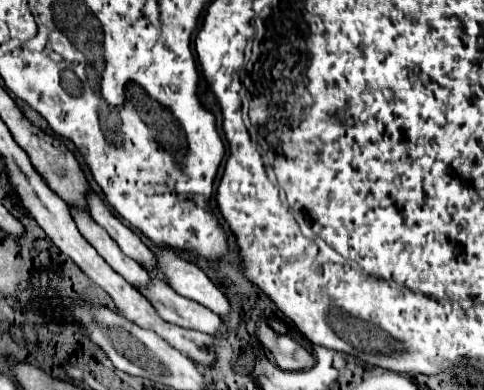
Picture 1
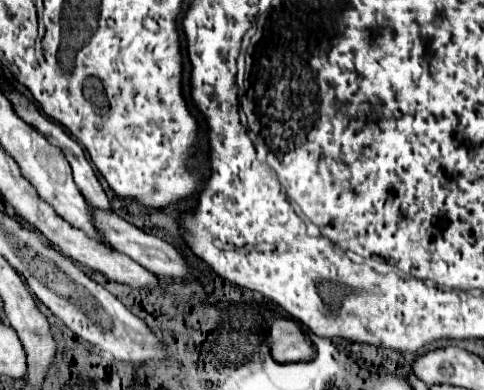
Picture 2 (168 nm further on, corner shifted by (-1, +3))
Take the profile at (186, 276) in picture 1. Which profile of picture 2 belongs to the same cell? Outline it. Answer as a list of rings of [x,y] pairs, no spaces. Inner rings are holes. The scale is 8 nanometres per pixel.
[[[92,204],[90,206],[90,212],[92,212],[92,218],[94,218],[94,224],[96,224],[96,230],[104,236],[104,240],[118,252],[130,256],[134,262],[138,262],[140,266],[144,266],[146,270],[154,272],[154,274],[162,274],[162,276],[170,276],[170,278],[184,278],[190,274],[188,266],[186,266],[186,260],[182,258],[182,254],[168,242],[152,236],[152,234],[146,234],[142,230],[138,230],[136,226],[128,224],[126,220],[122,220],[120,216],[116,216],[114,212],[108,212],[108,210],[100,210],[100,208],[94,208]]]

